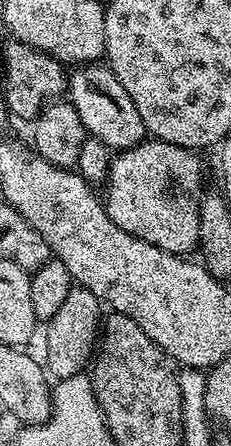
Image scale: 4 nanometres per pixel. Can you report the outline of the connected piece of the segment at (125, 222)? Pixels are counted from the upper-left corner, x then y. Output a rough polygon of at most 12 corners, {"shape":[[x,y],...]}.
{"shape":[[155,138],[116,152],[103,206],[167,253],[198,246],[196,150]]}

